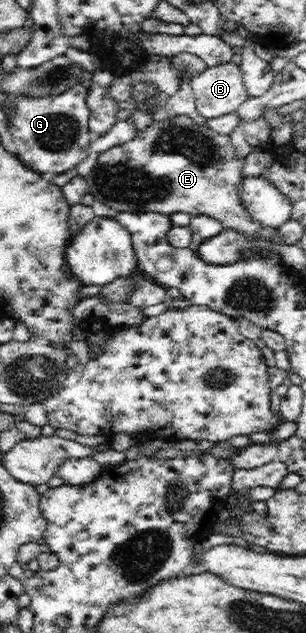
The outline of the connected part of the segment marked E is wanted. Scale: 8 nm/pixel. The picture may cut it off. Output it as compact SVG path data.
M176 115L164 121L157 121L143 132L136 132L133 140L103 151L97 164L85 178L87 192L121 212L127 210L139 212L160 212L166 215L177 212L193 216L209 216L221 221L226 229L235 229L245 233L255 233L261 237L273 237L276 242L276 230L264 228L252 222L245 212L236 193L237 185L243 180L240 175L243 160L237 160L230 136L219 134L209 126L201 126L187 115Z

